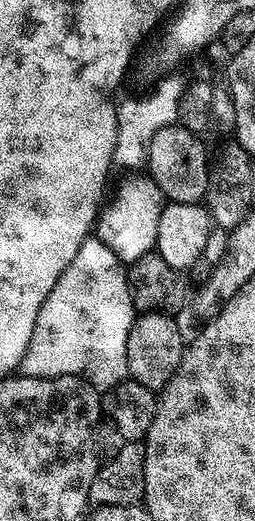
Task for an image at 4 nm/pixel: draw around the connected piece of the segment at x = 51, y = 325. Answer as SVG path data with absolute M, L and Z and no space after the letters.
M89 235L82 243L82 247L78 247L78 255L74 255L74 263L70 263L70 267L66 267L66 271L62 271L62 279L58 279L58 283L54 285L54 291L50 291L50 295L46 295L46 303L42 303L42 307L38 311L38 323L34 323L34 335L30 335L30 347L26 347L26 355L20 361L23 376L61 377L62 375L74 375L75 377L83 377L91 385L96 386L97 390L111 391L115 389L121 381L128 377L126 339L130 335L133 320L132 292L128 286L128 269L125 262L120 261L118 255L114 255L114 251L110 251L110 247L106 247L106 243L102 243L99 237Z

